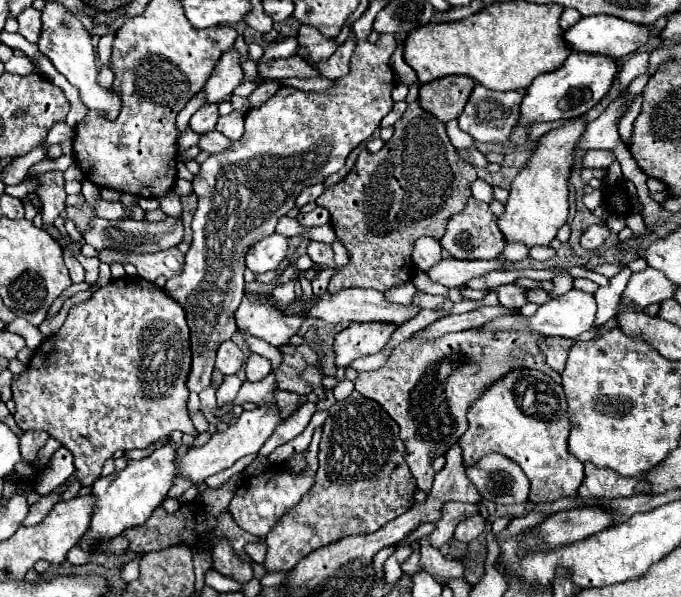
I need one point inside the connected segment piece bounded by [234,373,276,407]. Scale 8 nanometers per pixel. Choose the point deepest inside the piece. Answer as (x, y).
(261, 392)

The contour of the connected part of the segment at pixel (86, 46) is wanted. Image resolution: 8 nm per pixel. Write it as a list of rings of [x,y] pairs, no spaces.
[[[46,1],[46,7],[42,9],[42,33],[40,33],[38,49],[42,55],[46,55],[52,61],[56,71],[60,71],[80,91],[80,101],[86,105],[86,109],[96,109],[104,113],[108,121],[114,121],[120,115],[120,109],[122,109],[120,93],[116,93],[112,87],[106,89],[98,83],[100,67],[96,61],[92,35],[84,29],[82,21],[62,3]]]

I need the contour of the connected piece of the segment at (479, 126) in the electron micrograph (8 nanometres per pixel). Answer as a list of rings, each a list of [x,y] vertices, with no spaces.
[[[476,85],[470,99],[468,99],[466,109],[458,117],[458,125],[460,125],[462,131],[472,135],[480,143],[496,143],[496,145],[510,143],[512,131],[514,131],[514,127],[518,125],[518,119],[520,119],[522,99],[524,99],[524,95],[520,91],[498,93],[498,91],[486,89],[484,85]]]

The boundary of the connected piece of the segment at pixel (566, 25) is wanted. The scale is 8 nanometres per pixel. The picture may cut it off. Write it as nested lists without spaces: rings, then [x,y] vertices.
[[[567,8],[563,11],[560,17],[560,27],[562,27],[564,30],[567,30],[576,24],[581,18],[582,16],[577,10],[573,8]]]

